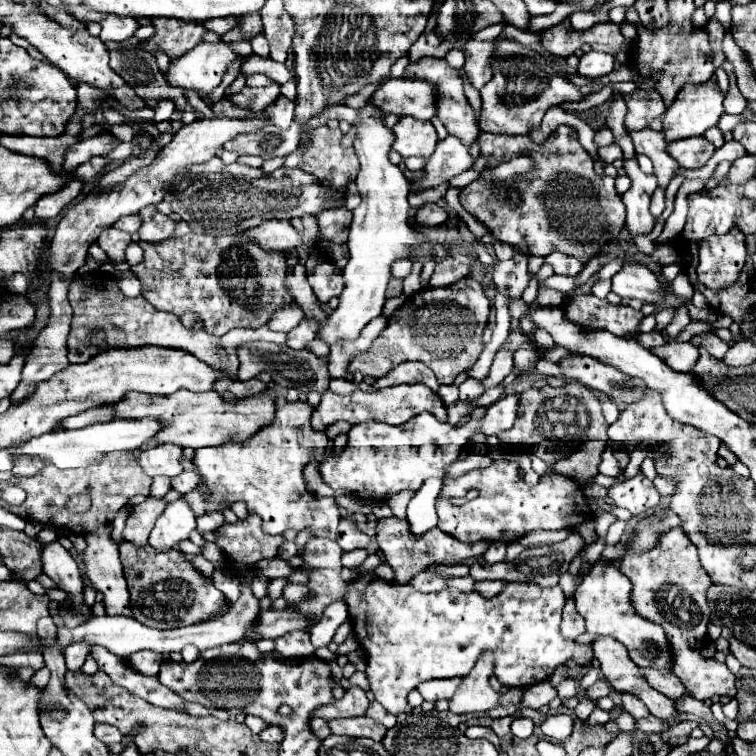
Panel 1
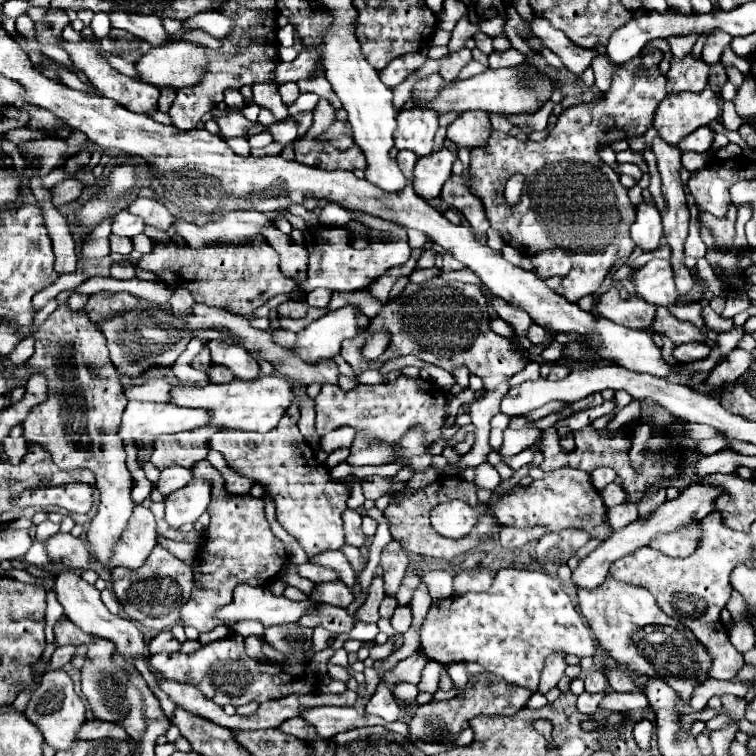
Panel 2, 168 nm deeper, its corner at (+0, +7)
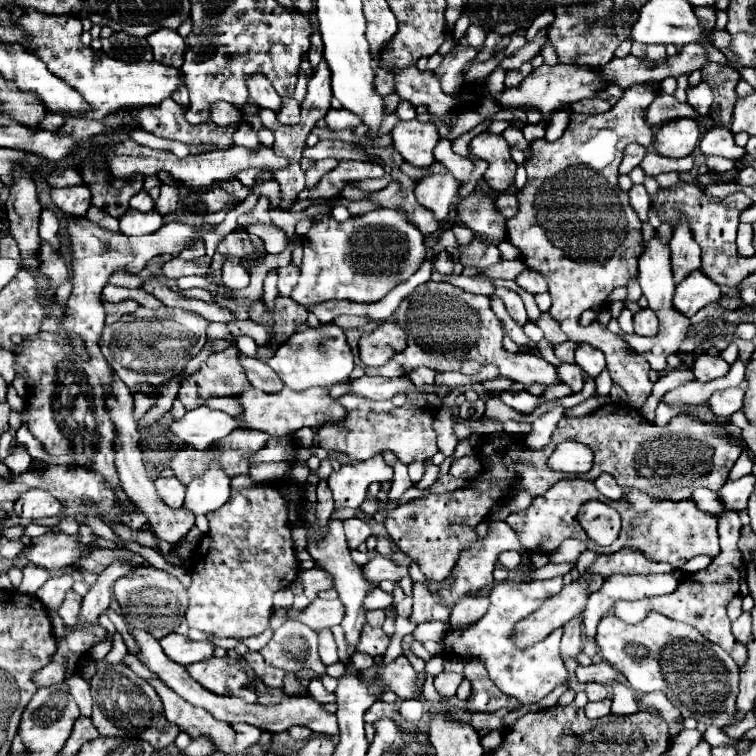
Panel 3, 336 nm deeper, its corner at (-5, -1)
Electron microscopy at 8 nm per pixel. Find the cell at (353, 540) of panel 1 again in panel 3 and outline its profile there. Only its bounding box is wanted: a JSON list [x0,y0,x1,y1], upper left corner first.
[343,518,371,550]

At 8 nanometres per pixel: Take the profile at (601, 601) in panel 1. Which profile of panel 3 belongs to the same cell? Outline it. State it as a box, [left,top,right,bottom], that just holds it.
[595,612,739,726]

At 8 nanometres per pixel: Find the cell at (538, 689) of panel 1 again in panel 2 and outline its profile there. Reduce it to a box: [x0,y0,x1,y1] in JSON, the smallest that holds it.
[538,652,566,694]

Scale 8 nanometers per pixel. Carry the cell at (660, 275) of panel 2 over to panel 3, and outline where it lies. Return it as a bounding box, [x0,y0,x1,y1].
[673,270,721,318]

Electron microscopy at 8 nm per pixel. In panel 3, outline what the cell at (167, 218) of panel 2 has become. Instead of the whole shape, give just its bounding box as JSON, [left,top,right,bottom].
[155,186,179,216]

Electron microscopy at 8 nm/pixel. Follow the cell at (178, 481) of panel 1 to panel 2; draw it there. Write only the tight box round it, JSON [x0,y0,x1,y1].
[156,466,192,496]

